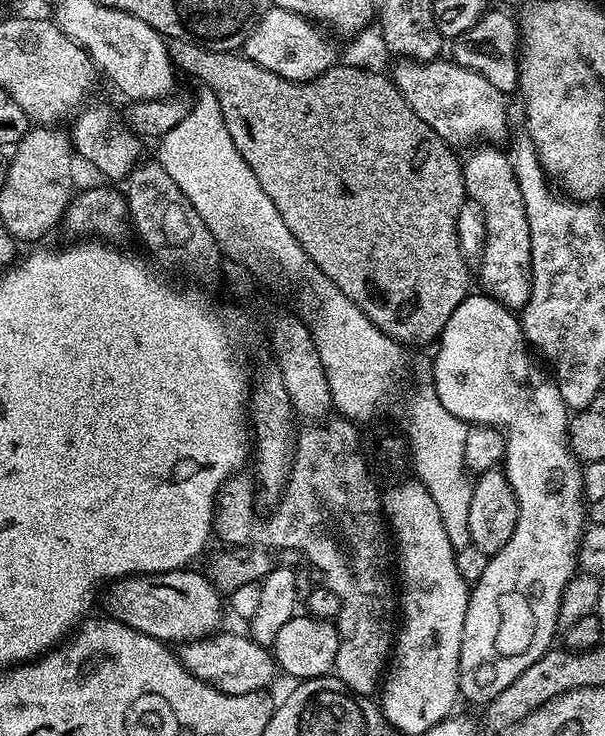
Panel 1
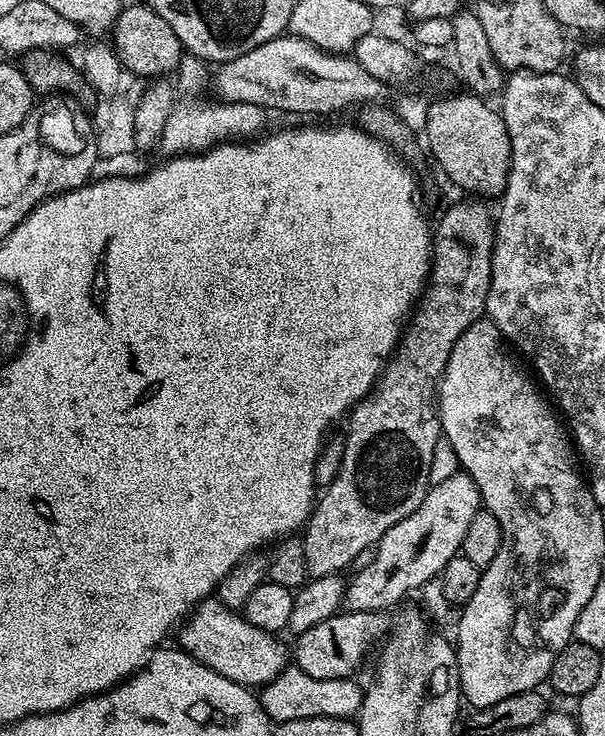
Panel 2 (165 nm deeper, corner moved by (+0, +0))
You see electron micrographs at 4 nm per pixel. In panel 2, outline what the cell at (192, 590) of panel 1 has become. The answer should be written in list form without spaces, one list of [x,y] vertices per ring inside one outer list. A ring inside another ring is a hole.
[[[219,598],[201,600],[188,613],[179,632],[179,647],[188,655],[202,662],[210,670],[222,674],[222,678],[230,678],[253,690],[269,684],[290,664],[289,645],[287,648],[280,641],[279,635],[258,630],[258,626],[245,620],[239,611],[228,608]]]

